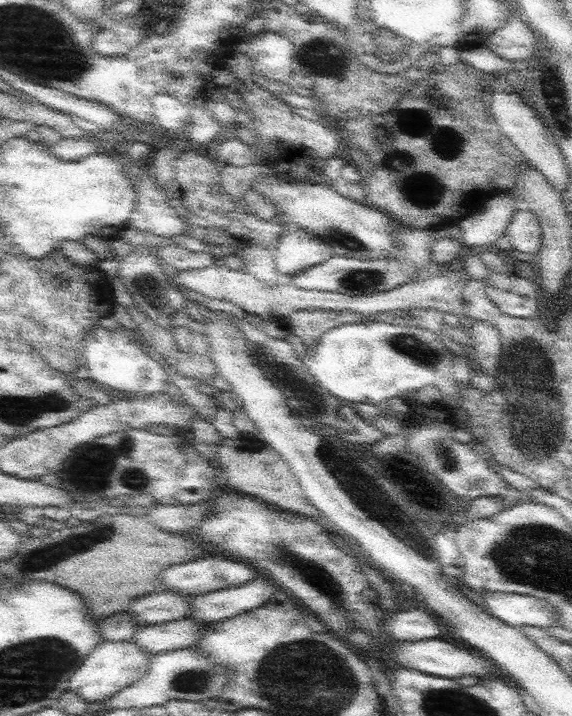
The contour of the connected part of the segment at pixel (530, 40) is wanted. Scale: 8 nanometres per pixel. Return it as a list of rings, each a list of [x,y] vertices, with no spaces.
[[[512,12],[508,22],[502,28],[493,31],[482,43],[502,58],[513,62],[528,60],[538,50],[538,38],[530,30],[530,26],[520,20],[518,12]]]

